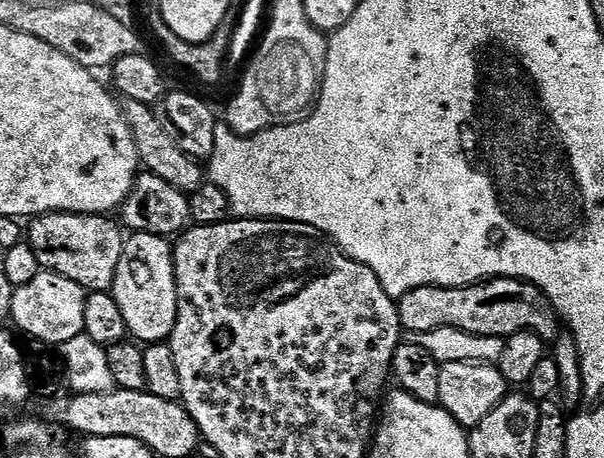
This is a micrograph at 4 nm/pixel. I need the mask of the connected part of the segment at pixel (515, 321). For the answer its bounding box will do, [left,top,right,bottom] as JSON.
[397,278,561,344]

